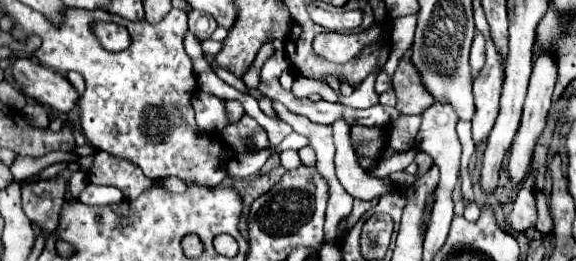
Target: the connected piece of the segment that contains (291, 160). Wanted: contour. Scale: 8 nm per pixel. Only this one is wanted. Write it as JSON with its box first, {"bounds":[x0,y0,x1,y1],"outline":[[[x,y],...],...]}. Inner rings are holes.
{"bounds":[281,151,303,169],"outline":[[[283,151],[283,157],[281,157],[281,165],[285,167],[285,169],[299,169],[303,163],[301,163],[301,159],[299,159],[299,155],[297,155],[297,151]]]}

